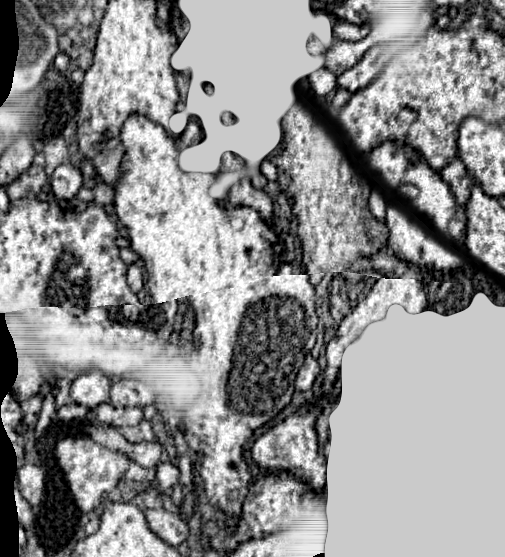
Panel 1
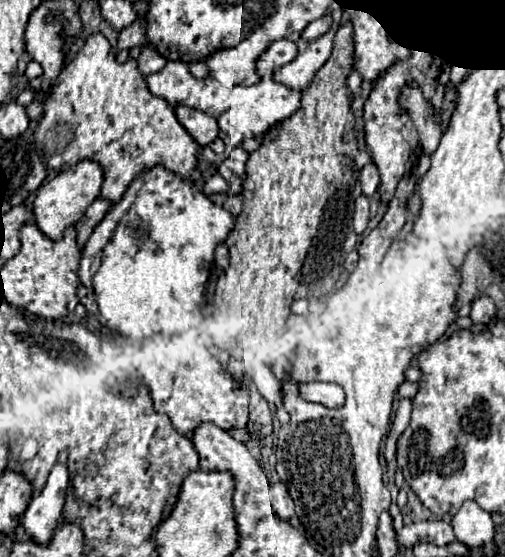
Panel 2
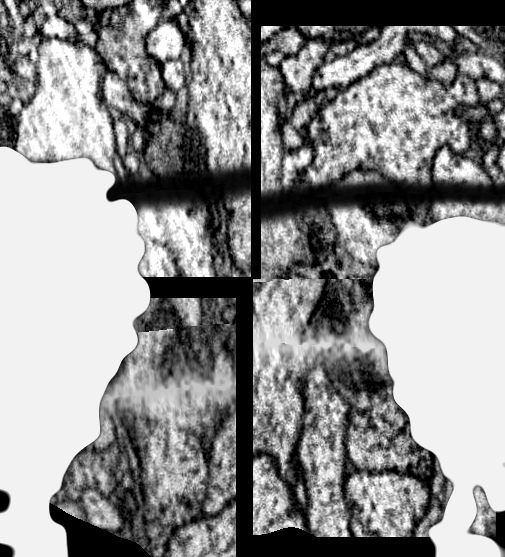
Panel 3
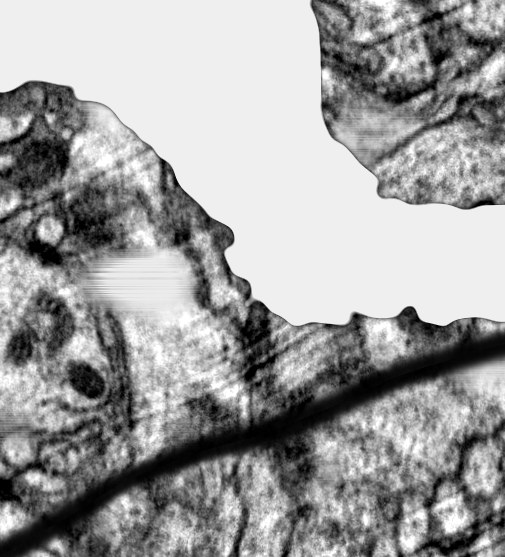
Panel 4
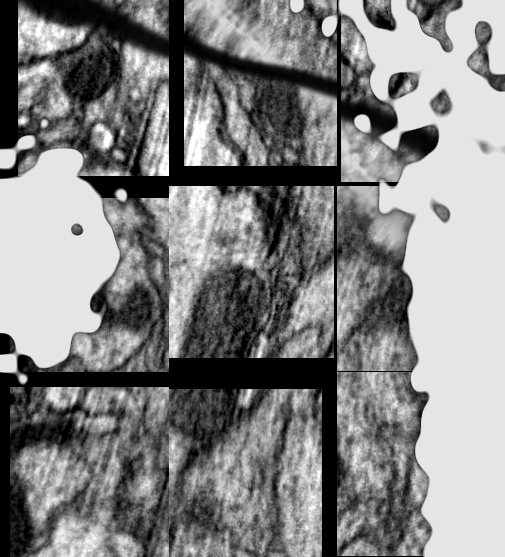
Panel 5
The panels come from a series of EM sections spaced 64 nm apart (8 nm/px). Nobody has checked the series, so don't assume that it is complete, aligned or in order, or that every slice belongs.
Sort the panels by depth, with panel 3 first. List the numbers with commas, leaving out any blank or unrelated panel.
3, 4, 1, 5, 2

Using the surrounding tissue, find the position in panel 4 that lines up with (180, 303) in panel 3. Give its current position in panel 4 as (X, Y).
(231, 415)

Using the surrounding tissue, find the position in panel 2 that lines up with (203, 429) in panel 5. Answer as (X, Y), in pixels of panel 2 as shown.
(325, 540)

